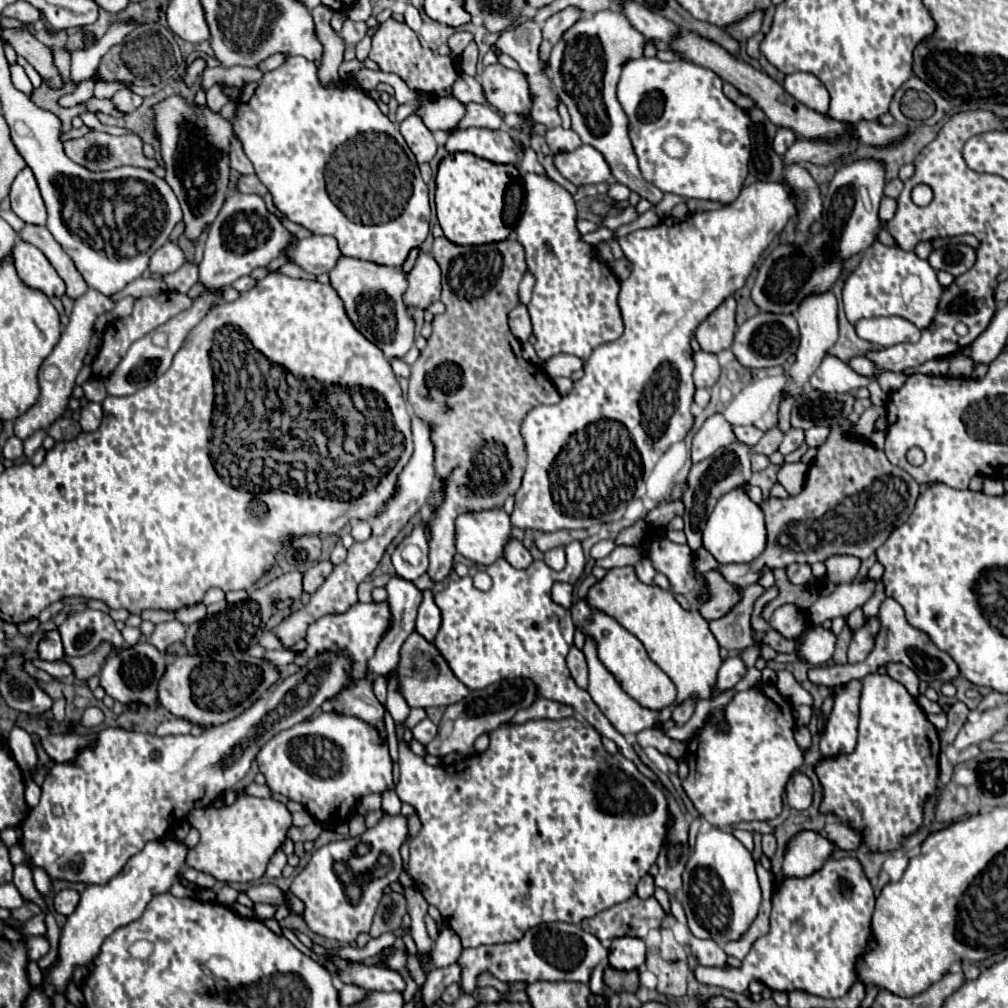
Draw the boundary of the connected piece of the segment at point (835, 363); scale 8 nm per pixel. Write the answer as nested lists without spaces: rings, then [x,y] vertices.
[[[827,354],[819,364],[819,370],[811,376],[809,384],[821,392],[849,392],[859,386],[867,386],[871,378],[859,376],[849,368],[847,362],[839,360],[837,356]]]

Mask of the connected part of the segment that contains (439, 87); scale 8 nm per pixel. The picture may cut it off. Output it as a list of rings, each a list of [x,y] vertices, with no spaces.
[[[393,18],[381,22],[379,28],[375,30],[375,34],[371,38],[373,38],[373,46],[371,46],[369,58],[379,66],[379,70],[393,72],[393,74],[401,76],[403,82],[411,90],[433,94],[433,96],[441,98],[441,96],[449,96],[451,86],[459,78],[455,58],[463,54],[465,46],[473,40],[473,34],[465,32],[465,30],[457,30],[451,36],[451,54],[447,54],[447,56],[435,54],[431,48],[423,48],[421,42],[419,42],[419,38],[417,38],[417,34],[405,22],[397,22]]]

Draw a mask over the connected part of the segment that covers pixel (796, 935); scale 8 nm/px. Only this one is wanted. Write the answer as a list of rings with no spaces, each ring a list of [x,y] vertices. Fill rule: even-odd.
[[[855,858],[827,860],[821,870],[813,872],[805,878],[787,878],[779,884],[773,896],[773,912],[771,912],[771,928],[769,934],[757,938],[751,946],[751,952],[743,960],[743,968],[705,968],[699,966],[695,970],[697,982],[715,984],[721,988],[729,988],[733,992],[745,992],[753,978],[761,980],[771,990],[803,990],[823,998],[841,998],[845,996],[855,982],[859,982],[857,960],[871,950],[873,930],[871,916],[875,908],[875,896],[869,880],[865,878],[861,864]]]

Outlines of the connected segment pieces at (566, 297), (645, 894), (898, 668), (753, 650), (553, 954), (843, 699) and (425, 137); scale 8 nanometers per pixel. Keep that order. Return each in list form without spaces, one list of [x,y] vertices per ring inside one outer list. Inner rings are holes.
[[[525,176],[525,212],[515,228],[515,236],[515,240],[525,250],[529,272],[535,276],[533,298],[527,304],[527,310],[533,322],[533,334],[537,338],[535,350],[541,360],[547,360],[561,352],[587,360],[597,346],[613,342],[623,334],[623,318],[617,304],[621,290],[619,280],[613,270],[599,258],[597,250],[581,240],[581,234],[577,230],[577,208],[573,196],[563,186],[545,176]]]
[[[645,874],[645,876],[639,880],[639,884],[637,884],[637,896],[639,896],[639,898],[649,898],[649,896],[653,894],[653,890],[655,890],[655,886],[653,886],[653,876],[651,876],[651,874]]]
[[[891,664],[891,666],[887,666],[887,674],[891,678],[895,678],[897,682],[901,682],[913,698],[919,696],[919,678],[911,668],[907,668],[903,664]]]
[[[753,645],[743,650],[740,656],[743,662],[745,662],[745,666],[747,666],[747,668],[753,668],[760,655],[761,653],[759,648],[756,645]]]
[[[551,922],[529,928],[517,942],[465,948],[457,960],[457,964],[463,970],[459,986],[461,992],[471,994],[477,988],[479,976],[485,972],[509,984],[513,982],[533,984],[539,980],[587,984],[593,968],[601,962],[601,958],[607,958],[607,948],[591,932],[585,932],[583,928],[579,928],[579,924]]]
[[[851,680],[833,688],[833,712],[819,742],[823,756],[835,756],[855,748],[861,686],[861,680]]]
[[[411,114],[409,118],[405,118],[399,124],[399,130],[401,130],[407,146],[411,148],[411,152],[415,154],[415,158],[417,158],[419,164],[429,162],[435,156],[437,142],[435,142],[431,130],[423,124],[423,120],[419,116]]]

